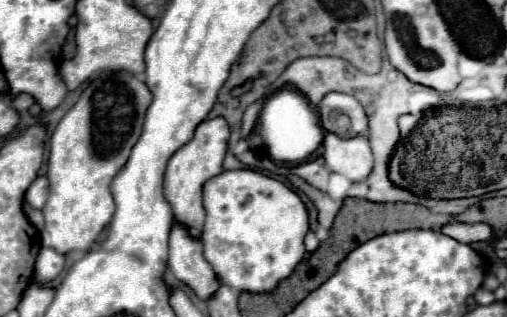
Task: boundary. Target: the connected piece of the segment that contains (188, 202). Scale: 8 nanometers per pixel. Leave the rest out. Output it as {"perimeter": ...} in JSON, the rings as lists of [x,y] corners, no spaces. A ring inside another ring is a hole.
{"perimeter":[[[223,117],[217,119],[207,119],[203,121],[193,139],[183,145],[171,159],[165,171],[165,199],[169,201],[173,209],[173,219],[177,225],[185,227],[191,237],[199,237],[205,221],[205,211],[203,211],[203,201],[201,201],[201,187],[207,179],[219,175],[223,171],[223,157],[227,151],[227,139],[229,139],[229,125]]]}

